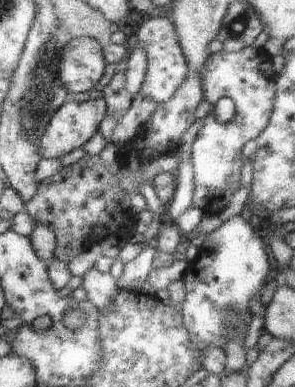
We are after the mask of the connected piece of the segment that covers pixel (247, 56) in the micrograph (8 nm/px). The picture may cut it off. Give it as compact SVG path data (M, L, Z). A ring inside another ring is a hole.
M245 48L237 53L221 50L207 57L201 85L203 99L215 105L221 97L229 97L235 104L235 115L229 123L219 123L211 110L197 131L192 143L191 161L194 171L192 205L201 209L205 215L222 212L231 201L231 196L239 189L241 181L241 149L247 141L256 139L267 127L274 108L275 79L272 57L264 48Z

